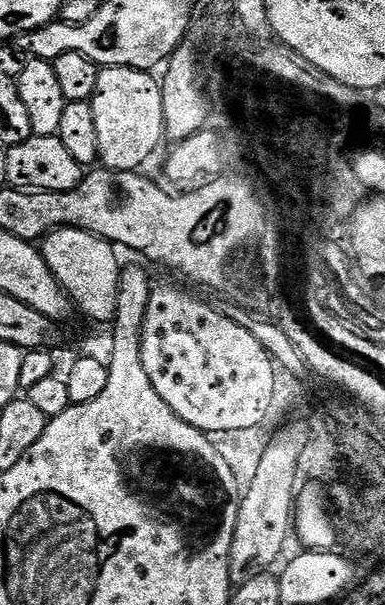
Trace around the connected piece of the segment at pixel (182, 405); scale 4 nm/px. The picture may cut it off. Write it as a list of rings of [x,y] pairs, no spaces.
[[[174,287],[151,290],[142,326],[144,373],[184,422],[203,433],[260,426],[272,402],[274,359],[236,321]]]

